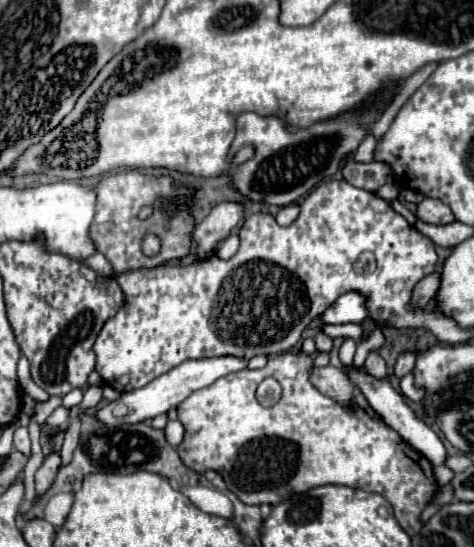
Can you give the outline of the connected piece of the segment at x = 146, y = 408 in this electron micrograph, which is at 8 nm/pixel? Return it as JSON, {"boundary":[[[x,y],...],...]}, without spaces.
{"boundary":[[[224,355],[224,357],[212,357],[212,359],[196,359],[196,361],[184,361],[180,363],[178,367],[170,369],[168,373],[156,377],[154,381],[150,381],[148,385],[136,389],[136,391],[130,391],[130,393],[122,393],[120,395],[120,403],[124,403],[128,407],[128,413],[122,421],[118,421],[118,417],[112,415],[112,411],[106,411],[102,413],[102,409],[96,413],[98,419],[106,425],[106,427],[112,427],[112,425],[120,425],[120,423],[140,423],[140,421],[146,421],[146,419],[152,419],[156,415],[162,415],[162,413],[168,413],[172,407],[178,407],[186,397],[192,395],[192,391],[198,391],[198,389],[204,389],[204,387],[210,387],[214,381],[218,381],[220,377],[228,375],[228,373],[234,373],[234,371],[242,371],[248,367],[248,361],[242,359],[242,357],[232,357],[232,355]]]}

